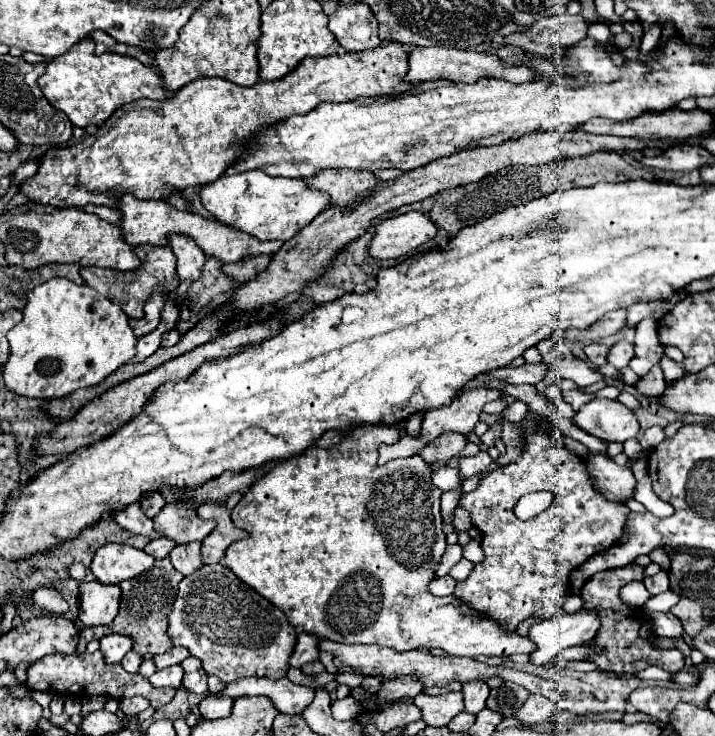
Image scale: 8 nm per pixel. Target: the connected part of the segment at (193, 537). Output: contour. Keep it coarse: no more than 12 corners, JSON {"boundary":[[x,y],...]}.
{"boundary":[[185,503],[165,505],[153,517],[175,543],[203,541],[215,521],[203,521]]}

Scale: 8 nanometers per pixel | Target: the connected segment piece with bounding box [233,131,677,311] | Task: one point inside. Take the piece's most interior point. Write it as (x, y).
(304, 258)

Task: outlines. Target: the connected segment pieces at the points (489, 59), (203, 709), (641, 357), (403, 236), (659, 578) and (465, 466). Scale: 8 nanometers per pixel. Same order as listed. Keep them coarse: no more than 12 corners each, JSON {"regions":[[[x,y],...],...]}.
{"regions":[[[413,47],[407,83],[501,77],[537,79],[529,67],[487,53]],[[205,695],[199,713],[205,719],[221,719],[231,713],[231,697]],[[647,317],[635,329],[629,367],[643,377],[663,357],[657,323]],[[419,211],[383,219],[367,247],[399,259],[437,233]],[[667,571],[645,577],[647,591],[659,595],[669,589]],[[487,451],[461,457],[463,477],[489,469],[493,459]]]}

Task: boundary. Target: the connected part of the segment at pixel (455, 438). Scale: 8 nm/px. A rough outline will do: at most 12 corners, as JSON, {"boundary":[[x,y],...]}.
{"boundary":[[443,433],[419,455],[427,463],[463,455],[467,439]]}

